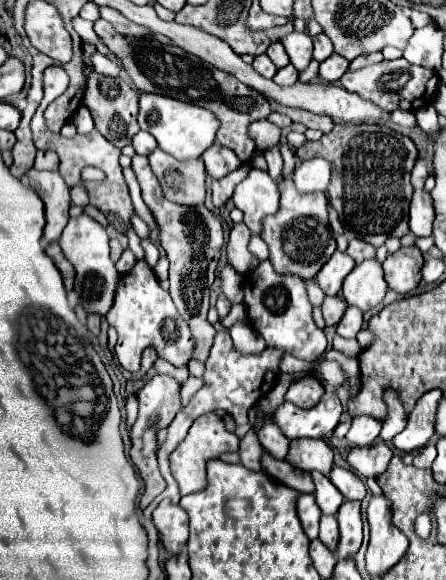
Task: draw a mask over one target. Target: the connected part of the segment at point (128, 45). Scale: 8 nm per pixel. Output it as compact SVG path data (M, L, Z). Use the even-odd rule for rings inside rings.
M95 21L95 33L107 45L107 49L117 57L119 69L133 81L141 93L157 93L173 97L185 103L195 103L215 113L221 127L217 131L217 141L237 153L243 163L249 163L255 153L255 139L249 135L249 125L267 119L271 113L269 103L255 89L243 85L231 73L223 73L213 65L207 65L199 57L179 49L177 45L163 45L155 39L139 39L117 33L109 21Z

